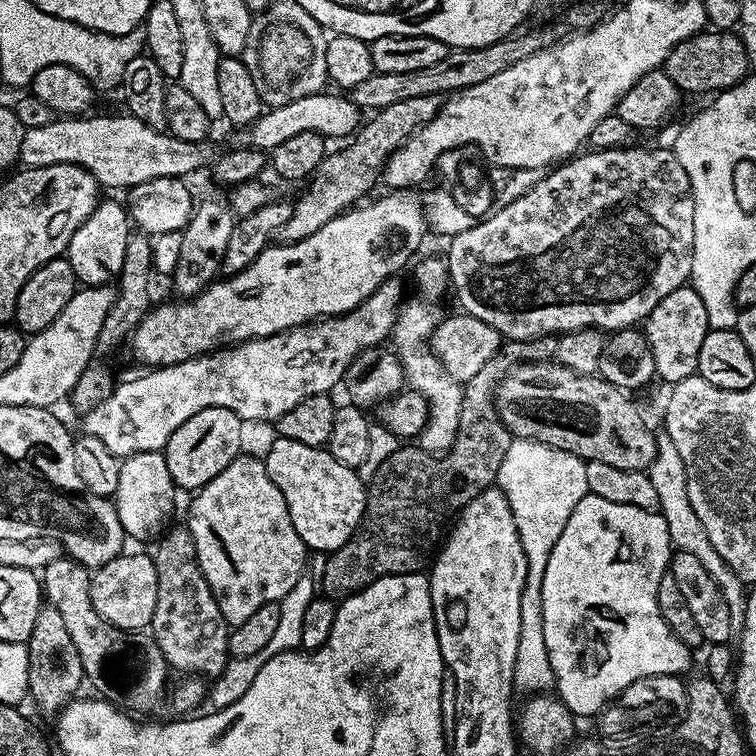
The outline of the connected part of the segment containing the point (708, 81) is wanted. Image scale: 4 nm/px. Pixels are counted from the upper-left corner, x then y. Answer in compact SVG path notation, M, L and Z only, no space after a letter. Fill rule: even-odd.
M705 30L678 42L665 58L662 70L680 88L681 93L709 92L715 94L733 88L749 75L748 51L743 39L732 30Z

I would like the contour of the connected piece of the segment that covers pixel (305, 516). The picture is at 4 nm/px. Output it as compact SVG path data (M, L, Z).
M276 436L269 446L268 453L262 459L270 478L274 478L274 486L282 490L282 498L286 498L286 510L290 510L290 522L294 522L294 530L298 530L298 538L302 538L305 549L321 554L337 552L350 539L364 513L364 503L368 501L365 481L360 481L360 472L350 466L342 466L338 458L328 453L327 447L315 448L302 442L294 442L294 438Z

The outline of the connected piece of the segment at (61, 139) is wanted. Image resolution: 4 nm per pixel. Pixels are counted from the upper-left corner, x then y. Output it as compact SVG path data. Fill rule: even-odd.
M127 114L91 116L54 118L46 126L27 129L19 163L26 168L77 164L105 189L127 190L154 178L186 178L192 172L209 167L215 159L216 150L213 150L209 141L185 142L182 138L174 138L167 131L154 130Z

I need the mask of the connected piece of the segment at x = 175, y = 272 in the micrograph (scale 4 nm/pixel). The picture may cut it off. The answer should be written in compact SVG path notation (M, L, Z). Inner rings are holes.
M227 199L204 200L192 209L192 216L179 233L180 245L176 248L176 265L172 268L172 288L180 298L200 295L209 284L221 275L220 263L226 251L230 232L234 230L237 217Z

